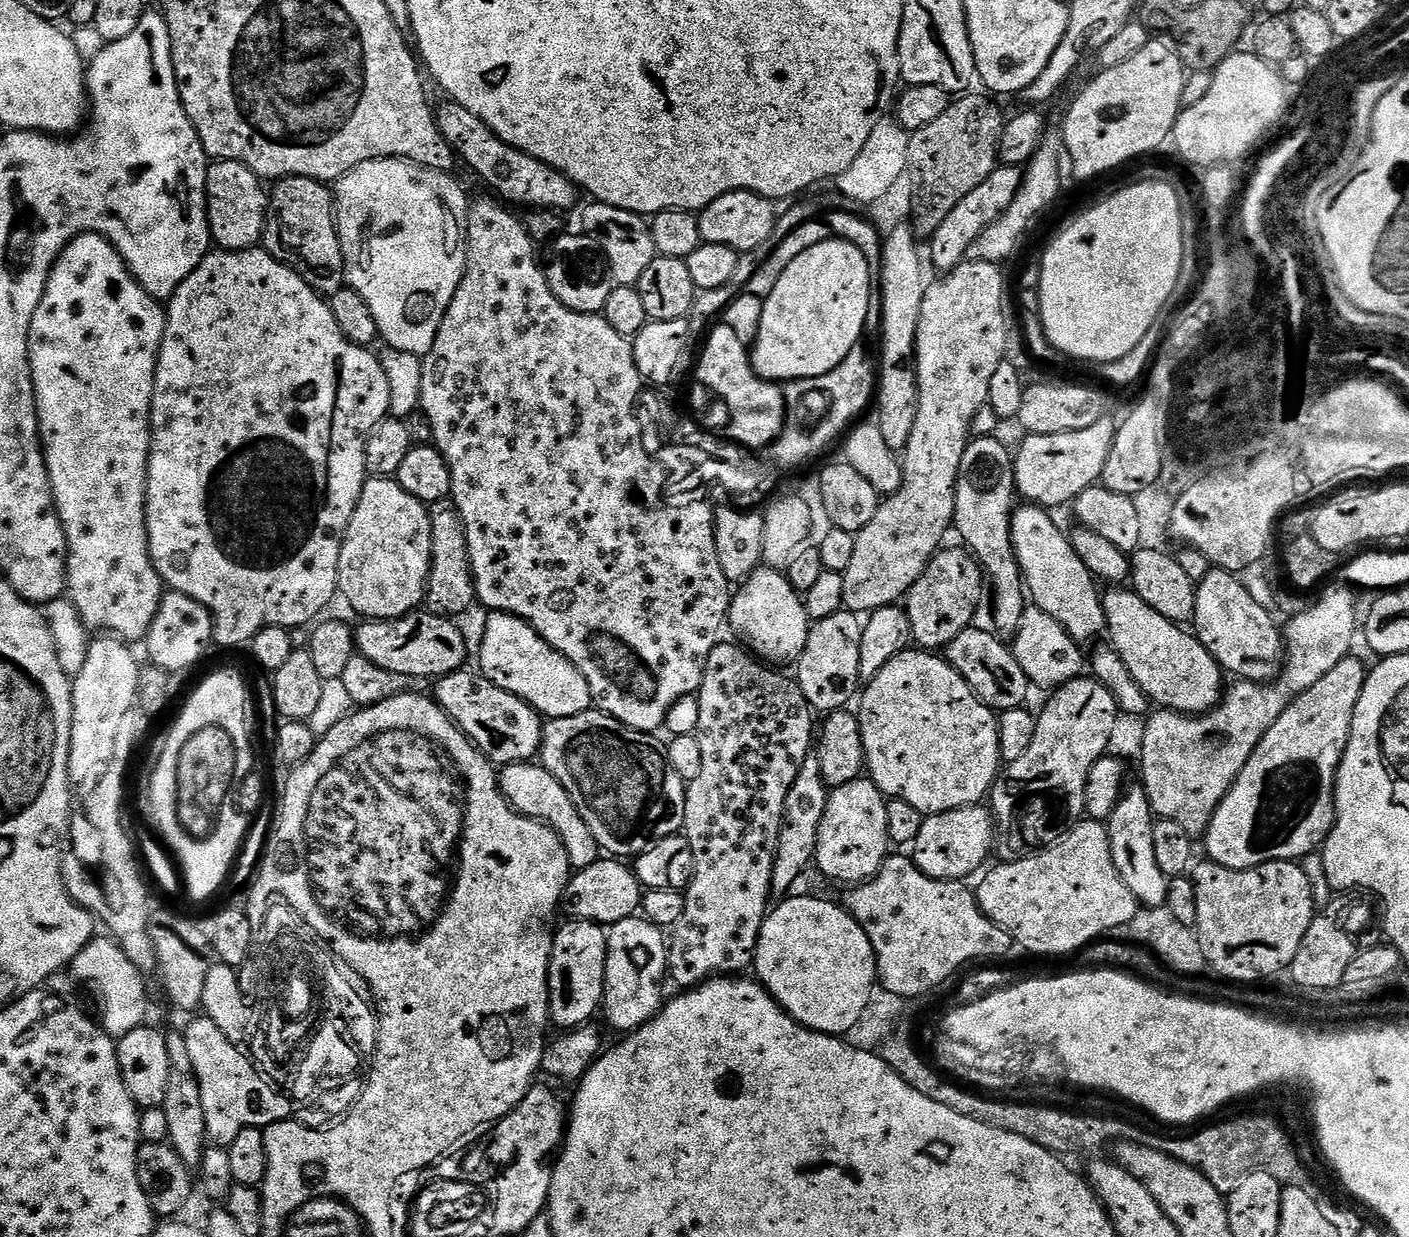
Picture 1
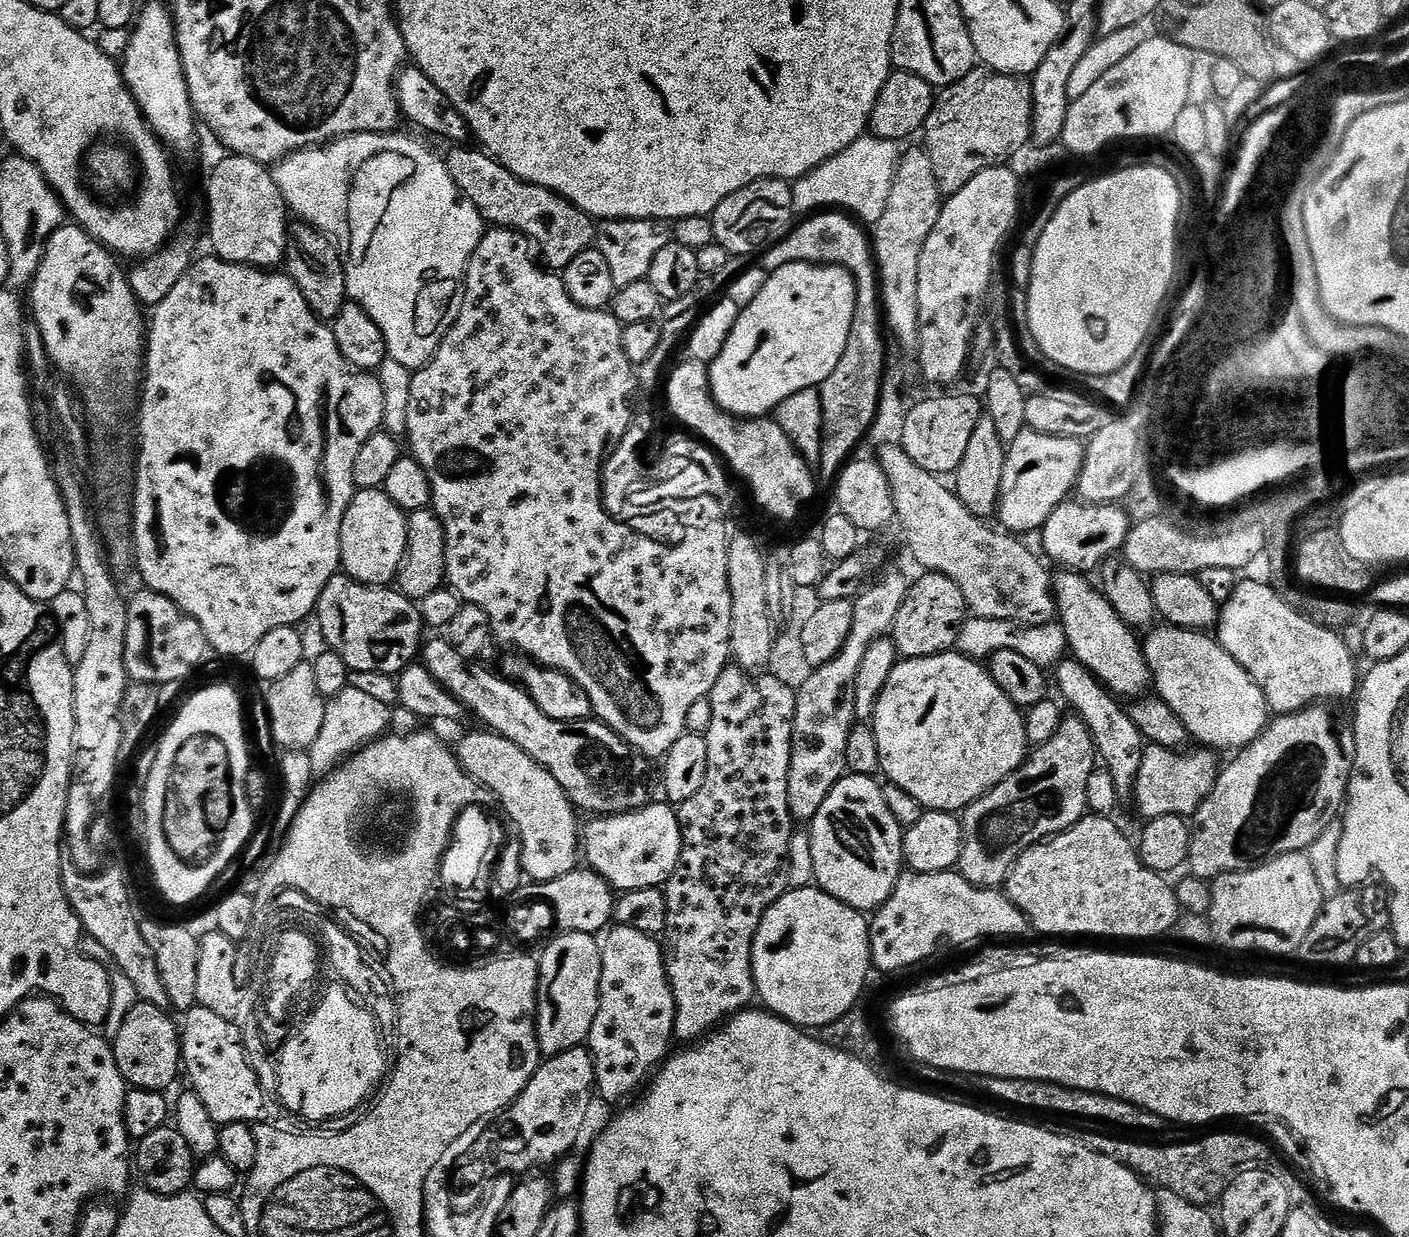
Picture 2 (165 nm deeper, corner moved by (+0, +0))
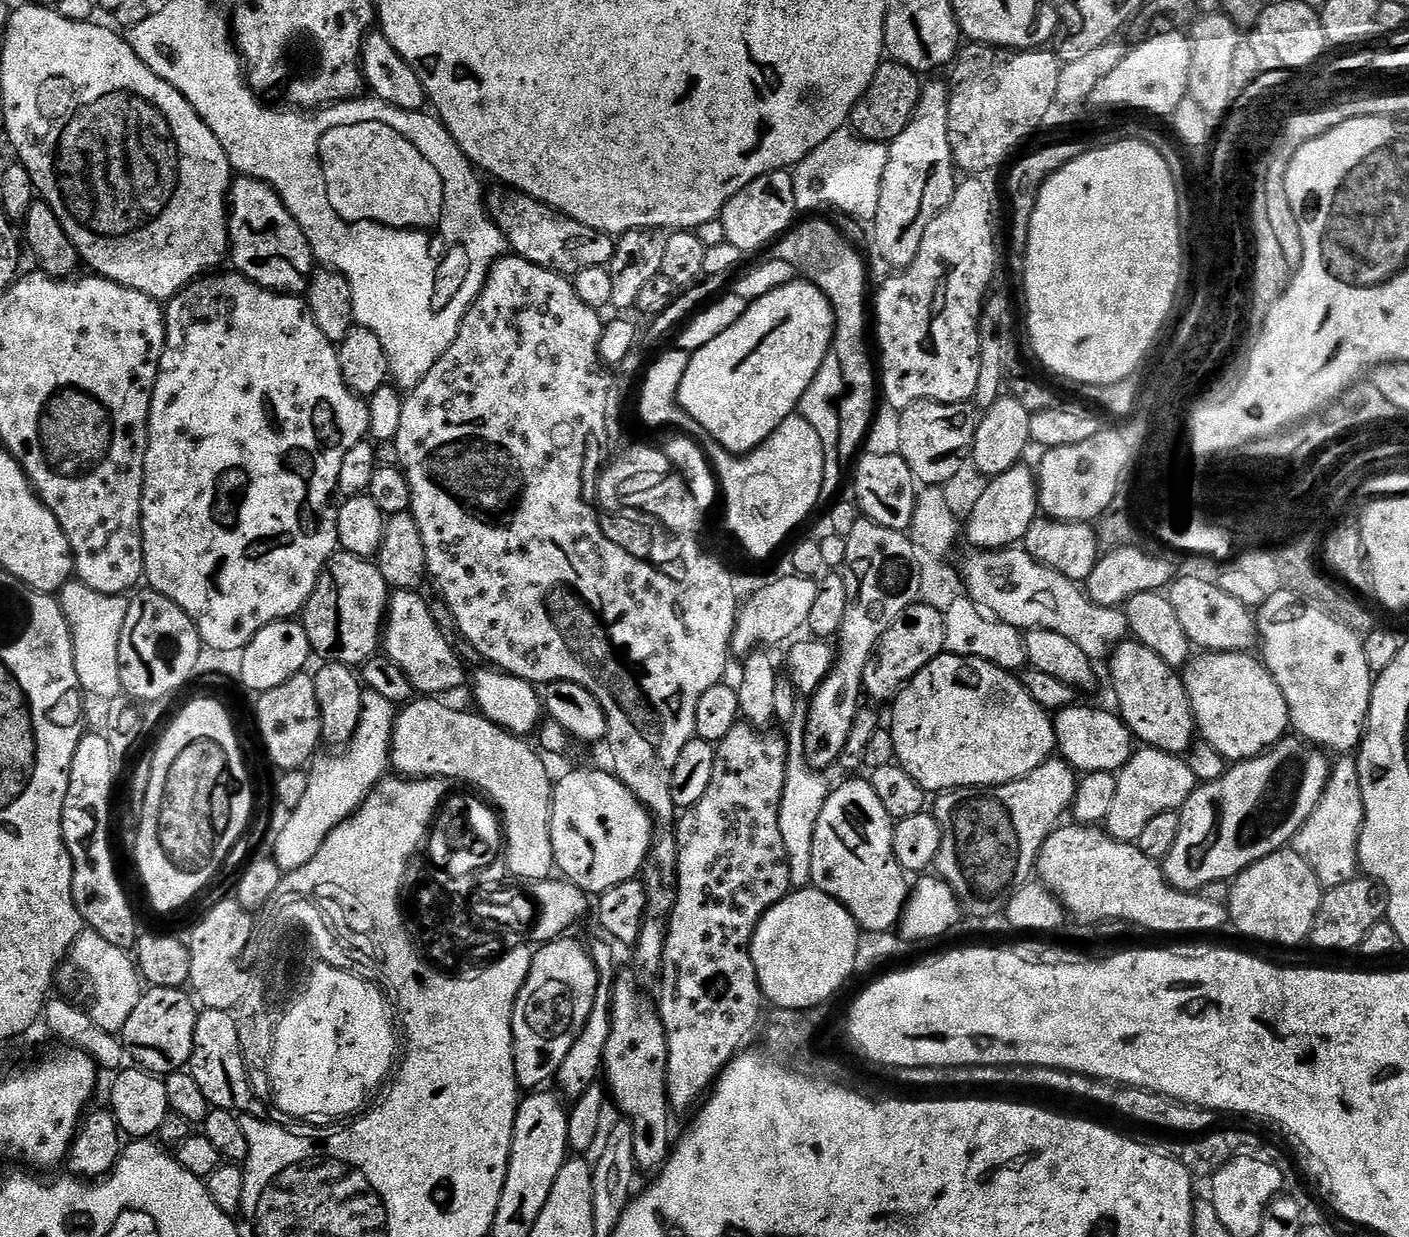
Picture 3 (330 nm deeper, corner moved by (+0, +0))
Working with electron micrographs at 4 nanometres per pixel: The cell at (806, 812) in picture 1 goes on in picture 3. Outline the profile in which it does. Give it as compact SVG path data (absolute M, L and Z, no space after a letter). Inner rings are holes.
M861 518L859 522L854 526L854 530L850 530L850 534L846 538L846 558L843 565L843 571L846 573L844 576L844 584L848 588L848 601L846 602L846 618L842 618L842 626L838 633L838 641L840 640L839 646L835 649L835 660L832 663L832 669L829 671L828 676L818 686L816 692L813 692L810 696L812 705L806 708L806 719L804 722L804 763L808 767L812 768L816 772L827 773L828 767L839 765L840 755L842 750L846 750L846 738L850 738L850 726L852 725L852 719L856 717L857 712L861 711L862 704L860 704L860 696L862 700L862 689L864 687L864 671L873 656L876 654L876 647L880 645L881 638L886 634L886 630L890 630L890 626L894 626L894 622L898 622L898 618L903 612L908 609L914 603L919 601L919 562L921 557L918 555L918 549L915 544L912 543L911 539L905 533L895 532L889 528L883 528L875 524L873 520L867 518Z

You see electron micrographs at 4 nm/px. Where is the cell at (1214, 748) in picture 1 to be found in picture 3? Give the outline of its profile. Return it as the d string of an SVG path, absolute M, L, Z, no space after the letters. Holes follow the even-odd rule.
M1137 747L1116 776L1114 802L1110 806L1106 830L1116 840L1134 842L1155 816L1183 808L1197 787L1196 775L1187 759L1157 748Z

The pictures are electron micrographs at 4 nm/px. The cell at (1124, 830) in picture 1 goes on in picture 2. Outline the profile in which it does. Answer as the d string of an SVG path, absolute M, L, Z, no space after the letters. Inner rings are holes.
M1075 658L1061 660L1055 665L1055 672L1055 687L1056 684L1060 687L1065 700L1063 703L1065 705L1068 703L1072 707L1071 711L1078 714L1090 730L1099 763L1110 774L1110 778L1114 778L1114 786L1118 789L1120 797L1131 797L1136 790L1138 770L1142 770L1142 758L1146 747L1144 735L1140 733L1138 726L1134 726L1125 705L1100 683L1097 676L1086 670L1086 666L1082 666Z

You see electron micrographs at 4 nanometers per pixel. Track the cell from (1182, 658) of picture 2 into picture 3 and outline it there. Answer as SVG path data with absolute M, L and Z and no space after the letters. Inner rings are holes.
M1204 652L1198 656L1189 659L1182 679L1203 743L1214 746L1225 761L1239 762L1251 760L1285 739L1290 728L1286 698L1282 698L1278 682L1274 682L1268 669L1255 655L1252 657L1248 652Z

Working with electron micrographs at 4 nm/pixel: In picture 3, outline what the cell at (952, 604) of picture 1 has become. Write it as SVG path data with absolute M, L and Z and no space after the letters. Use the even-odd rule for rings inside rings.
M917 602L906 609L886 630L886 634L876 647L876 654L864 671L863 691L872 700L885 700L891 702L896 695L909 684L934 658L938 658L945 651L944 639L946 638L946 626L944 625L944 614L939 610L924 603Z

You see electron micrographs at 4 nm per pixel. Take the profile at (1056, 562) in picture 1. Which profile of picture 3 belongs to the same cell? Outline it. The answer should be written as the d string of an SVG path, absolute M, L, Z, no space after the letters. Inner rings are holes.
M1131 638L1124 639L1112 649L1110 663L1112 692L1116 695L1115 707L1133 737L1141 745L1163 752L1187 753L1197 739L1198 729L1181 673L1162 662L1154 650Z

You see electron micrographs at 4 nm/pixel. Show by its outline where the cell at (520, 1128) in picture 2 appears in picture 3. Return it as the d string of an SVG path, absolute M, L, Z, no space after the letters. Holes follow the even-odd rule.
M591 945L590 951L596 969L600 972L600 985L596 991L594 1006L590 1010L590 1018L584 1023L584 1028L578 1034L574 1046L570 1046L570 1054L566 1054L566 1062L562 1062L554 1077L555 1083L560 1083L559 1091L572 1102L586 1094L588 1089L597 1083L604 1067L604 1051L612 1025L612 982L618 975L618 968L612 965L612 952L606 945Z

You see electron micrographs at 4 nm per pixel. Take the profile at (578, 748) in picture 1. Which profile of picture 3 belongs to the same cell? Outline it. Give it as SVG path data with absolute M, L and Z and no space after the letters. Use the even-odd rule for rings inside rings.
M396 590L391 593L386 609L386 619L382 624L382 652L392 660L406 674L406 678L412 683L417 693L428 698L443 697L443 692L452 692L464 684L464 668L460 665L460 656L448 645L442 629L436 625L432 612L428 609L426 601L420 597L416 590Z

